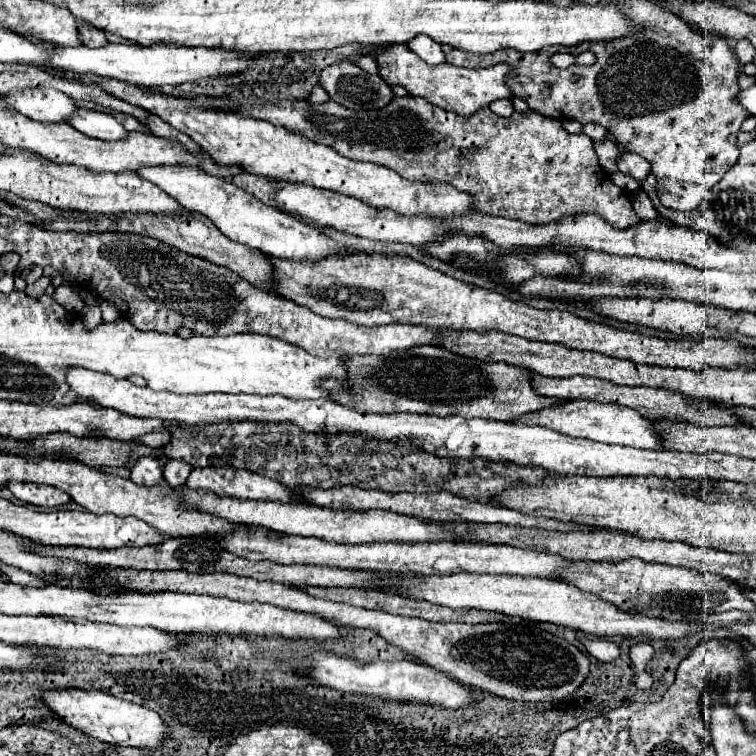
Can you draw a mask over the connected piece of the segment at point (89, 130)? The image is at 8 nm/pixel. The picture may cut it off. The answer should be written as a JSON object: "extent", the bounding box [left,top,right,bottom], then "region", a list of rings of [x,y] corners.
{"extent":[68,109,126,141],"region":[[[76,109],[74,117],[68,121],[76,131],[82,131],[88,137],[102,139],[102,141],[118,141],[126,137],[126,129],[108,113],[90,111],[90,109]]]}

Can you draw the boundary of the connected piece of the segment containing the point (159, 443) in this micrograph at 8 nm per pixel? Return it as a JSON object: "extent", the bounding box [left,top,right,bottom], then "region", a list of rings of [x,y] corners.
{"extent":[134,431,171,449],"region":[[[156,431],[145,434],[140,438],[134,439],[137,444],[145,444],[148,447],[154,447],[154,449],[160,449],[164,447],[171,439],[169,431],[162,431],[162,433],[156,433]]]}

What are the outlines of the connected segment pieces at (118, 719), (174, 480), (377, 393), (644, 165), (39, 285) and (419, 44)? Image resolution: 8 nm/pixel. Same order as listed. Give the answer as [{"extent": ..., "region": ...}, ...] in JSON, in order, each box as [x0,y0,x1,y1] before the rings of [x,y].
[{"extent":[42,689,166,747],"region":[[[54,689],[42,695],[42,701],[70,727],[112,745],[130,745],[130,747],[160,747],[166,739],[166,725],[160,715],[140,707],[136,703],[118,699],[102,691],[84,691],[84,689]]]},{"extent":[164,459,194,489],"region":[[[170,459],[170,461],[166,461],[166,467],[164,467],[164,479],[174,489],[182,487],[186,483],[186,479],[188,479],[188,475],[190,475],[192,469],[194,467],[190,463],[186,463],[186,461]]]},{"extent":[326,345,562,421],"region":[[[418,345],[390,355],[354,355],[346,361],[350,361],[350,377],[354,375],[356,379],[354,393],[342,393],[334,381],[326,381],[326,389],[334,389],[336,403],[362,413],[462,415],[492,421],[514,421],[520,415],[562,403],[560,399],[540,397],[530,387],[530,371],[526,369],[460,357],[436,345]]]},{"extent":[618,153,650,181],"region":[[[622,153],[622,157],[618,157],[618,171],[620,173],[628,173],[628,175],[632,175],[634,179],[638,179],[638,181],[642,181],[642,179],[646,179],[646,175],[650,173],[650,163],[644,159],[644,157],[640,157],[640,155],[636,155],[636,153]]]},{"extent":[26,277,50,297],"region":[[[40,277],[36,283],[32,283],[32,285],[28,285],[26,287],[26,293],[30,295],[30,297],[40,297],[40,295],[44,295],[44,291],[46,291],[46,287],[50,285],[50,277]]]},{"extent":[408,35,444,65],"region":[[[418,35],[414,37],[408,47],[422,59],[426,61],[428,65],[438,65],[438,63],[444,63],[444,53],[440,49],[440,45],[436,41],[432,41],[430,37],[426,35]]]}]

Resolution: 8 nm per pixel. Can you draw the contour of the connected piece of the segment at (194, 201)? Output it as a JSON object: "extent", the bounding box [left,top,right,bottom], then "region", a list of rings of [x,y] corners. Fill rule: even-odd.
{"extent":[138,167,350,261],"region":[[[144,167],[138,171],[138,175],[158,185],[162,191],[174,197],[184,209],[198,211],[204,217],[208,217],[228,239],[234,239],[246,247],[254,247],[272,257],[294,261],[320,261],[328,257],[328,253],[330,255],[350,253],[350,249],[340,247],[334,239],[326,237],[324,233],[314,231],[312,227],[282,213],[280,209],[264,205],[254,195],[246,193],[234,183],[224,181],[220,177],[212,177],[198,167]]]}

